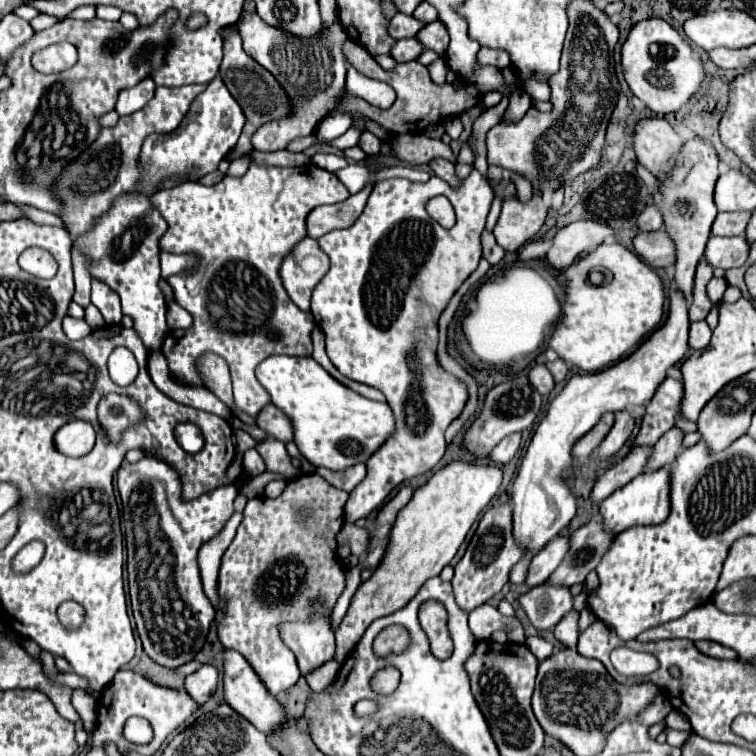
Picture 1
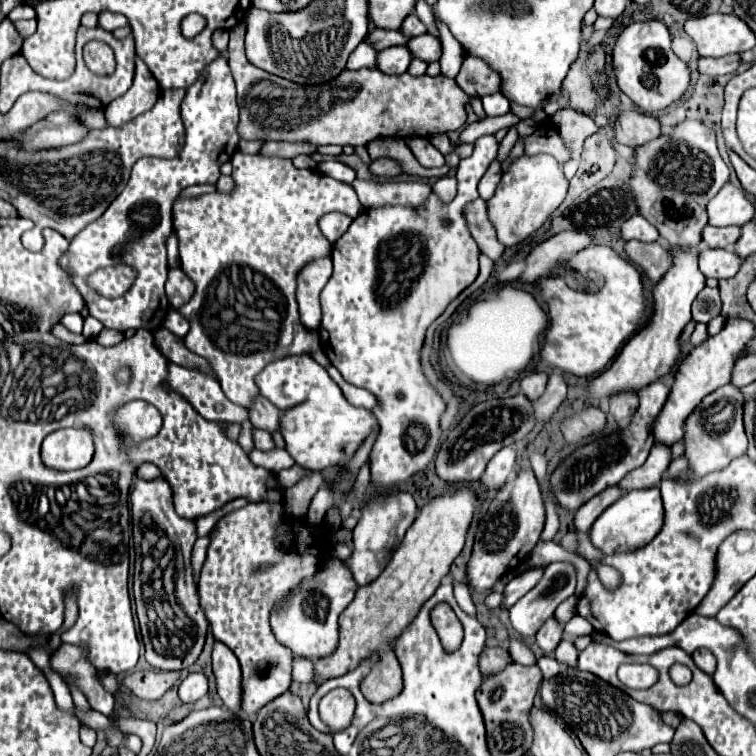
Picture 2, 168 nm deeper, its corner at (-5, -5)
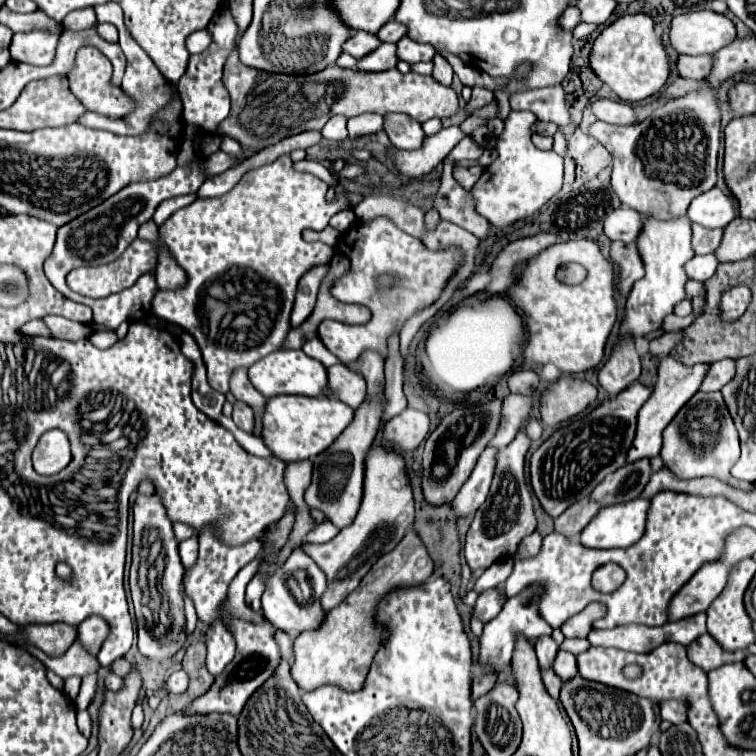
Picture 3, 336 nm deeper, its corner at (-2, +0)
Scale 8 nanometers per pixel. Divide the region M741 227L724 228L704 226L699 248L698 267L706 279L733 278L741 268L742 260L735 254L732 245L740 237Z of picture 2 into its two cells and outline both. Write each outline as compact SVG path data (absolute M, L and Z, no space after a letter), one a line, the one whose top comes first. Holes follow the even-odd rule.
M704 226L701 246L711 249L726 248L735 244L740 237L741 227L727 226L724 228Z
M701 246L699 248L698 267L706 279L733 278L741 268L742 260L735 254L731 246L711 249Z

